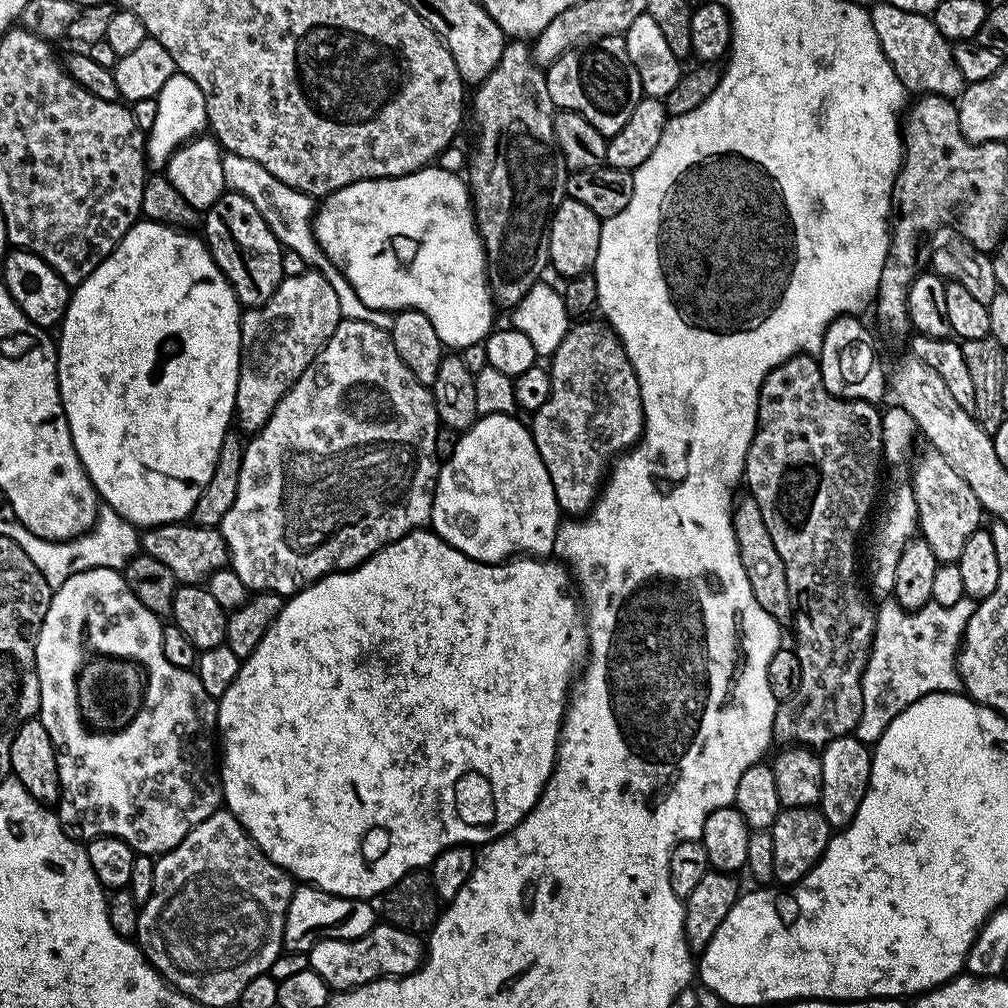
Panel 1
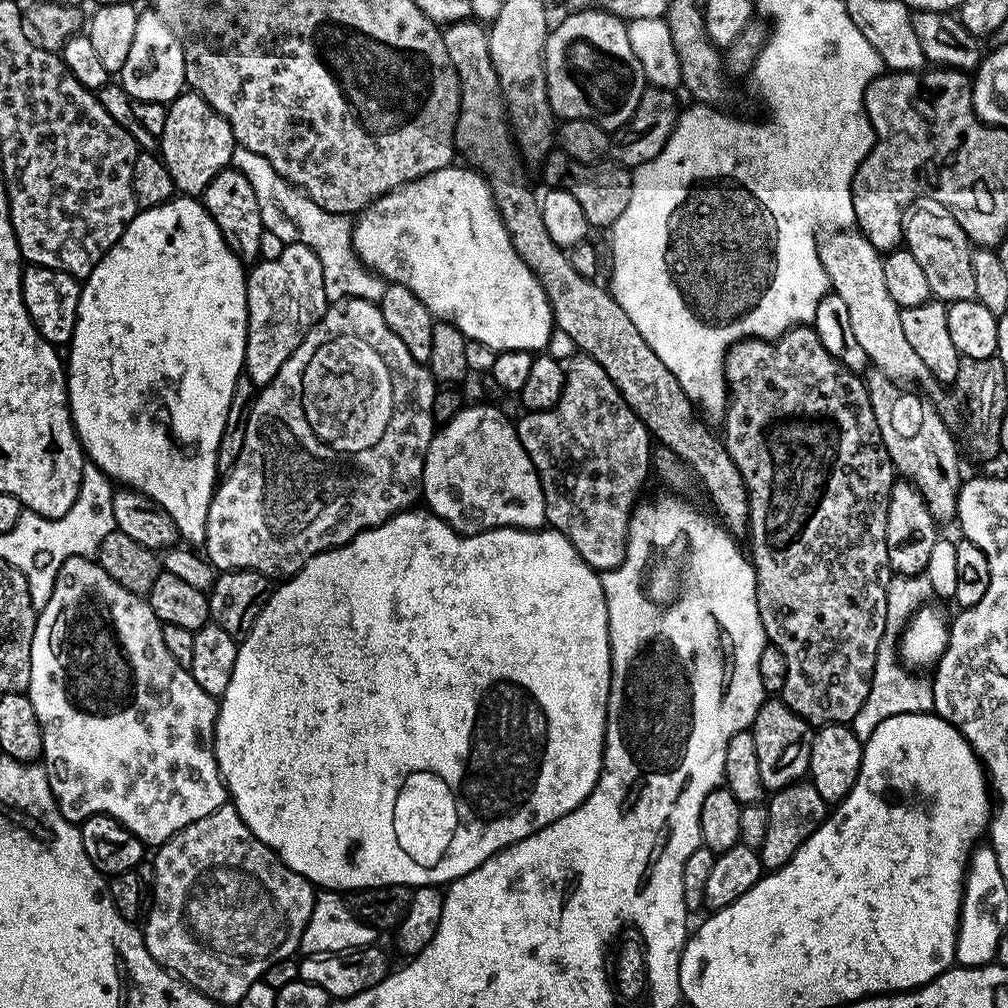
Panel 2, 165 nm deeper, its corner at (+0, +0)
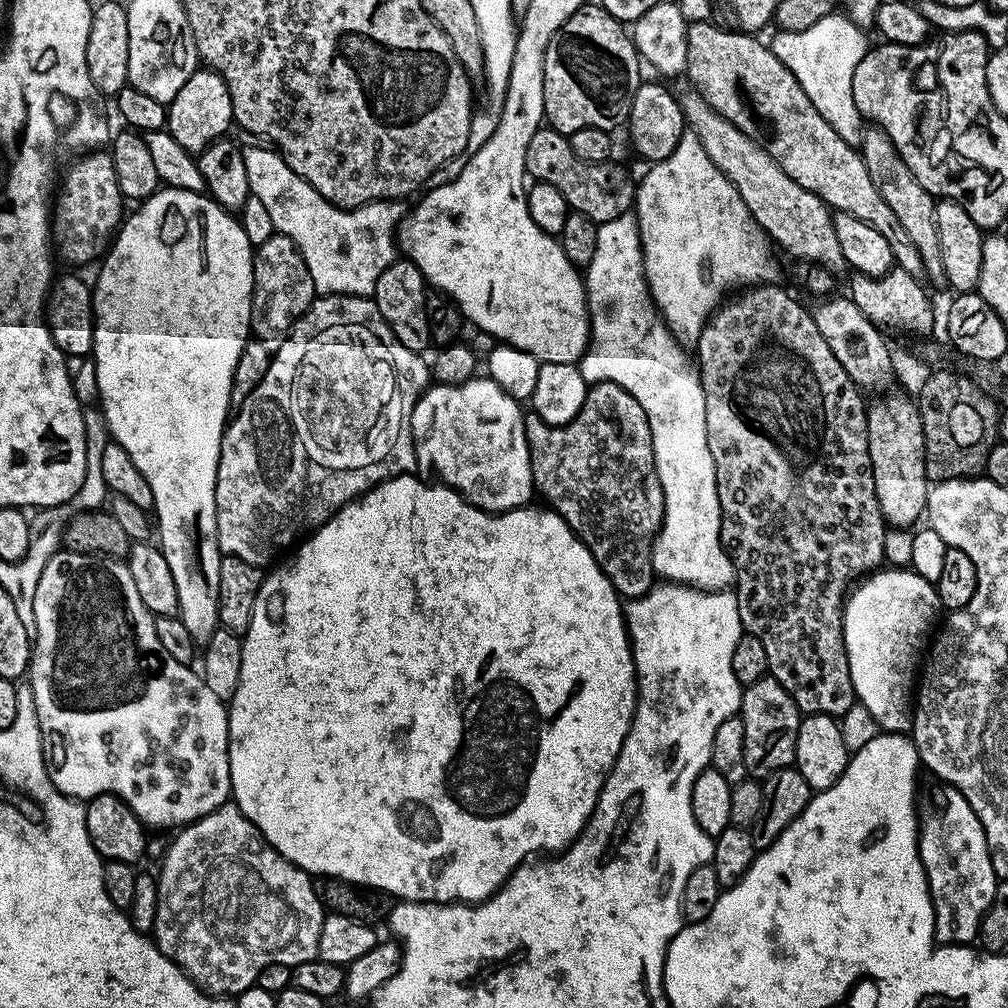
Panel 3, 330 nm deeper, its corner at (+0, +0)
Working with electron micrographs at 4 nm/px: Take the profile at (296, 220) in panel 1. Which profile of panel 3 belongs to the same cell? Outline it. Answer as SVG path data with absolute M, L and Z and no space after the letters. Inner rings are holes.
M244 148L251 196L265 204L276 232L294 241L306 262L306 270L310 270L317 293L371 297L382 270L397 259L398 229L406 215L405 205L399 200L376 200L361 208L336 208L314 186L294 174L279 152L268 148Z

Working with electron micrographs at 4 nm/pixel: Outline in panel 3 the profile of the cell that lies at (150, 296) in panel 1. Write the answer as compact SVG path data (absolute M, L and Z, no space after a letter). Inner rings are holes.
M164 186L137 208L140 209L121 223L110 247L103 253L104 265L101 266L100 273L96 276L96 284L94 283L92 288L92 314L96 325L90 360L91 363L96 363L96 392L100 395L98 408L104 413L109 437L118 446L122 446L126 454L130 454L130 462L134 462L142 478L150 482L150 490L154 494L152 508L154 513L156 512L157 522L160 523L158 546L164 551L166 563L170 565L170 574L174 574L174 587L178 590L178 615L180 621L186 626L186 630L190 632L193 643L202 646L208 641L210 634L216 632L220 622L218 618L218 566L221 552L220 540L216 536L216 475L218 474L220 443L230 419L234 366L238 366L238 358L250 339L254 246L250 238L246 238L246 230L240 224L239 219L204 192L191 192Z

